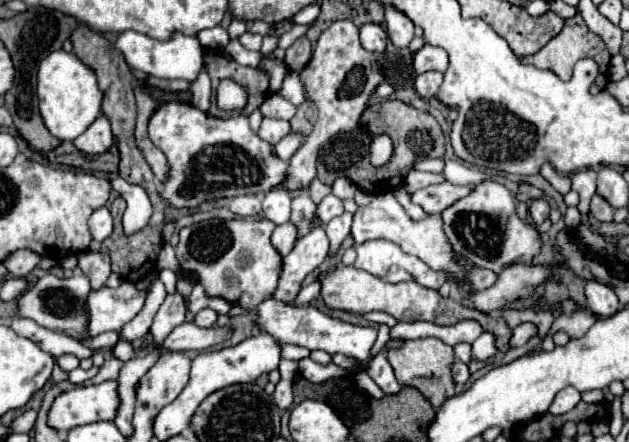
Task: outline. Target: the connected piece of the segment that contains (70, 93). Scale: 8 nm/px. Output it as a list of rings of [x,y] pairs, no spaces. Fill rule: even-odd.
[[[59,49],[41,61],[37,73],[37,97],[41,117],[45,123],[49,123],[49,133],[61,141],[73,141],[101,113],[103,93],[97,87],[97,77],[93,71],[89,71],[89,67],[85,67],[75,53],[65,53]]]

